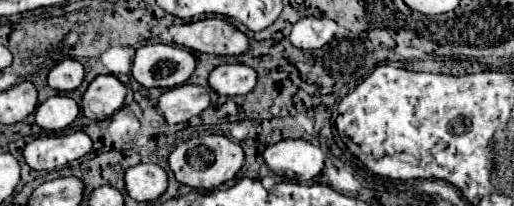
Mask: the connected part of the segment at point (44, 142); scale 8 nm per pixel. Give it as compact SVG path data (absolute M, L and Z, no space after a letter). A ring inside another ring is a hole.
M75 131L71 135L33 139L31 143L25 145L23 159L31 169L51 171L87 155L91 149L93 149L93 141L83 131Z

